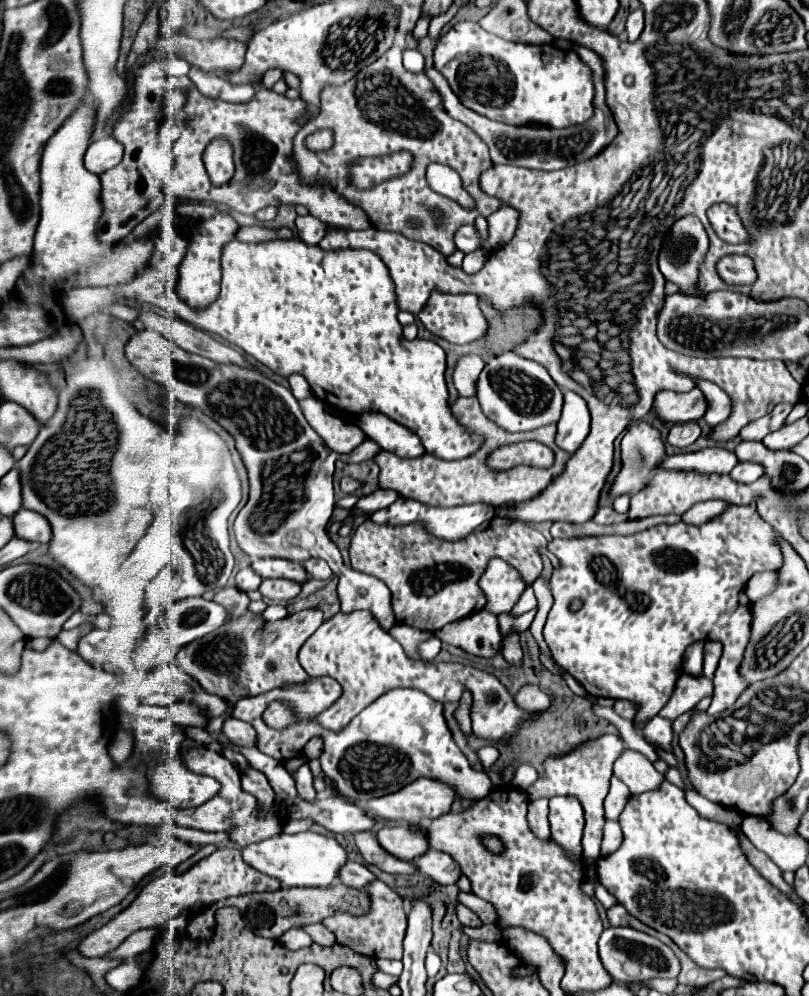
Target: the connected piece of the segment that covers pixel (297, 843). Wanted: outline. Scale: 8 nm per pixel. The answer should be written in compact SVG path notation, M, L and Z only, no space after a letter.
M316 832L280 834L280 836L274 836L264 842L254 844L254 846L244 848L242 856L252 868L280 880L282 888L288 888L288 886L326 888L338 878L338 872L348 862L348 854L336 838L322 836Z

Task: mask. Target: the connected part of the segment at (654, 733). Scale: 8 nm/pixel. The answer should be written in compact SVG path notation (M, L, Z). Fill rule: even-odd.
M655 716L642 729L642 734L646 738L646 742L650 742L652 746L660 748L660 750L672 750L672 722L664 720L660 716Z

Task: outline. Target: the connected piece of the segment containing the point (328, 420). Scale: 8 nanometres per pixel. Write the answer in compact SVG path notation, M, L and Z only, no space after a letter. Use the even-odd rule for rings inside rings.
M308 396L300 400L300 410L308 420L308 424L320 434L320 438L330 450L350 452L366 438L356 424L350 424L338 416L326 414L316 396Z

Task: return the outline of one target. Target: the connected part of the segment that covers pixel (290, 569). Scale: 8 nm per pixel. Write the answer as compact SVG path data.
M282 558L252 560L252 570L262 578L288 578L300 584L308 580L308 572L304 570L302 564L296 564L292 560L282 560Z

